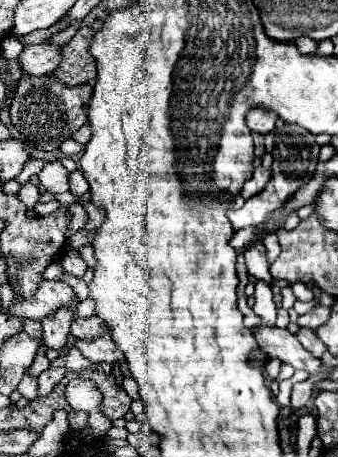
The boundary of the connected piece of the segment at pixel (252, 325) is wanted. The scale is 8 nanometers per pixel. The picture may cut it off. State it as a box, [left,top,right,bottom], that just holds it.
[238,295,260,333]

